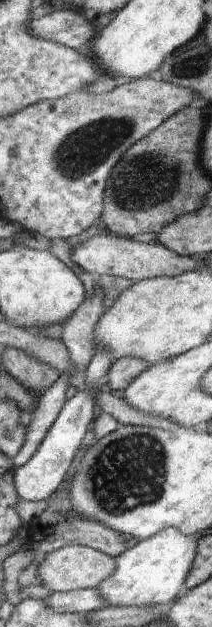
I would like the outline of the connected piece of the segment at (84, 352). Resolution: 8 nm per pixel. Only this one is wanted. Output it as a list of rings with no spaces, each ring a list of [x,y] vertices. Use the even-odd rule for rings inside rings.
[[[94,288],[91,299],[83,302],[74,317],[69,318],[66,324],[56,331],[56,335],[68,347],[71,359],[80,368],[87,367],[94,356],[94,341],[91,333],[97,318],[104,312],[102,294]]]

